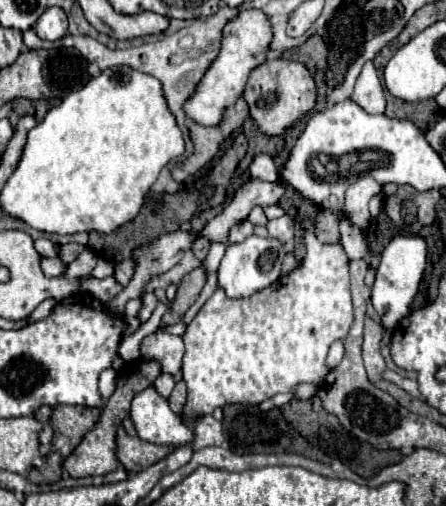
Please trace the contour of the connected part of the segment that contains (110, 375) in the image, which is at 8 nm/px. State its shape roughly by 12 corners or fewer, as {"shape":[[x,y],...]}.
{"shape":[[110,369],[102,371],[98,389],[102,397],[114,393],[116,387],[116,371]]}

